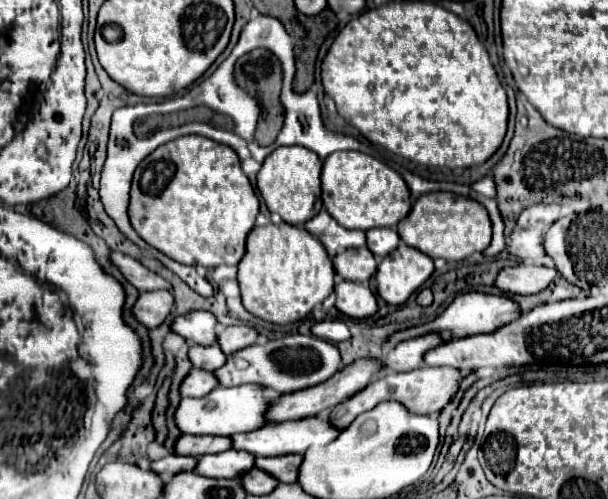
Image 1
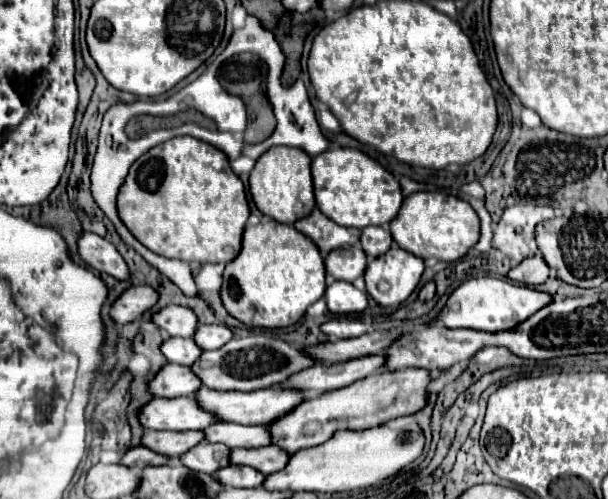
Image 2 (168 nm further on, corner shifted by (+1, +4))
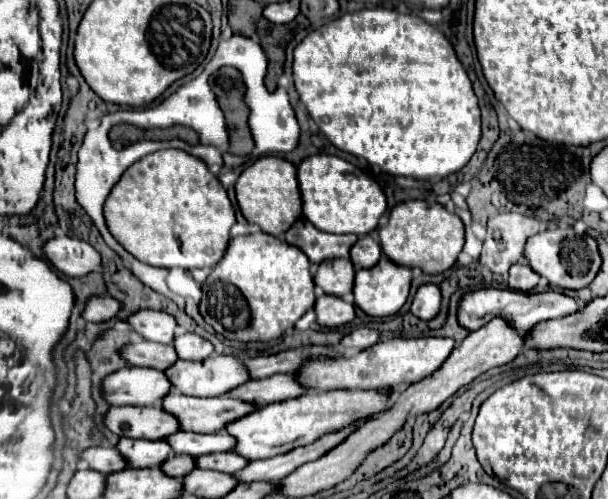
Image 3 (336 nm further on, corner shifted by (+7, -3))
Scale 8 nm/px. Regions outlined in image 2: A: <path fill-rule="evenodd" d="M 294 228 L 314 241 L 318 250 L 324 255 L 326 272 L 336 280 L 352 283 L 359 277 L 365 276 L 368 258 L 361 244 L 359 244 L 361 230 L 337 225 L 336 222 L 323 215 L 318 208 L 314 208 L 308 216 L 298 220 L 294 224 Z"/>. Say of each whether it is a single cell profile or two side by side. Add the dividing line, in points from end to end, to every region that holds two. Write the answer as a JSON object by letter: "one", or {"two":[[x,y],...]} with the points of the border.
{"A":{"two":[[358,244],[333,248],[324,255]]}}

